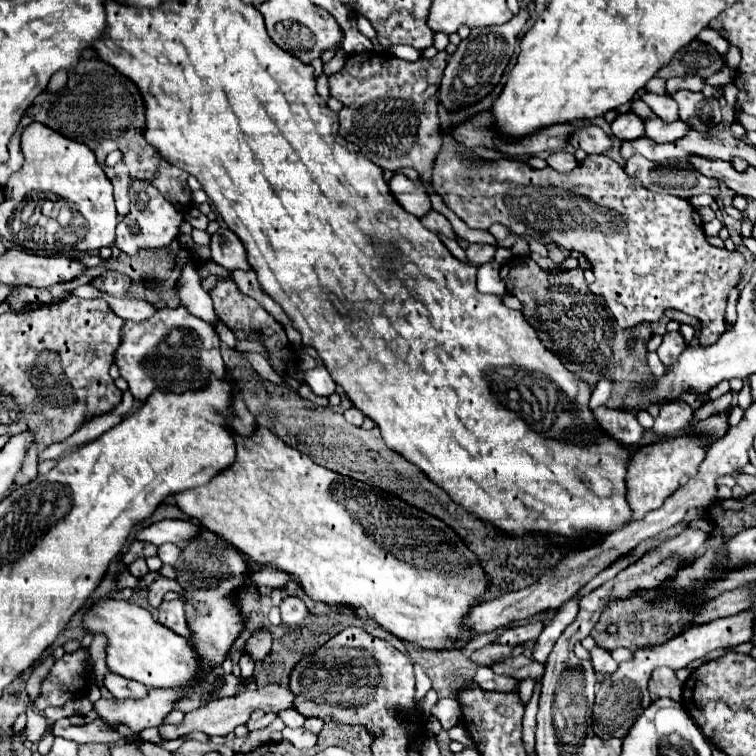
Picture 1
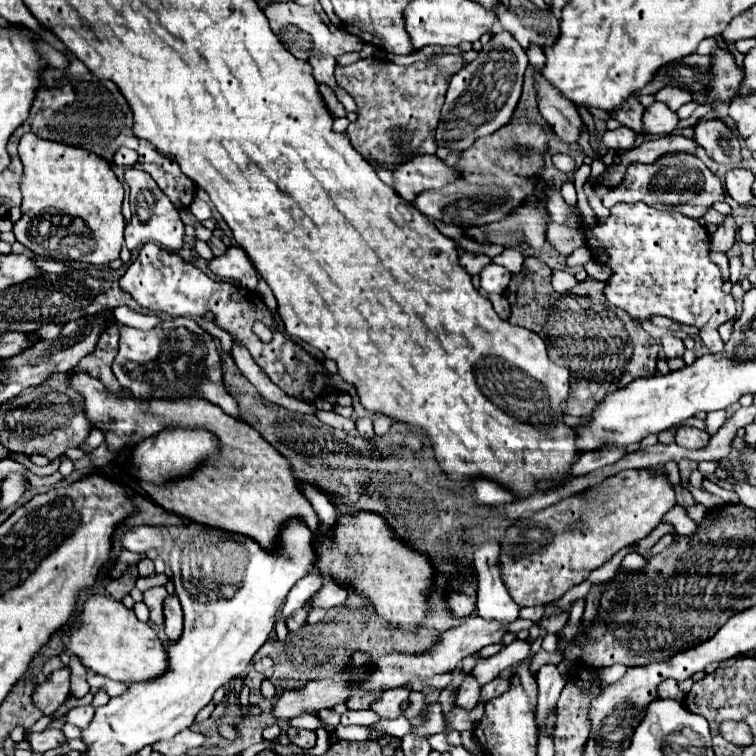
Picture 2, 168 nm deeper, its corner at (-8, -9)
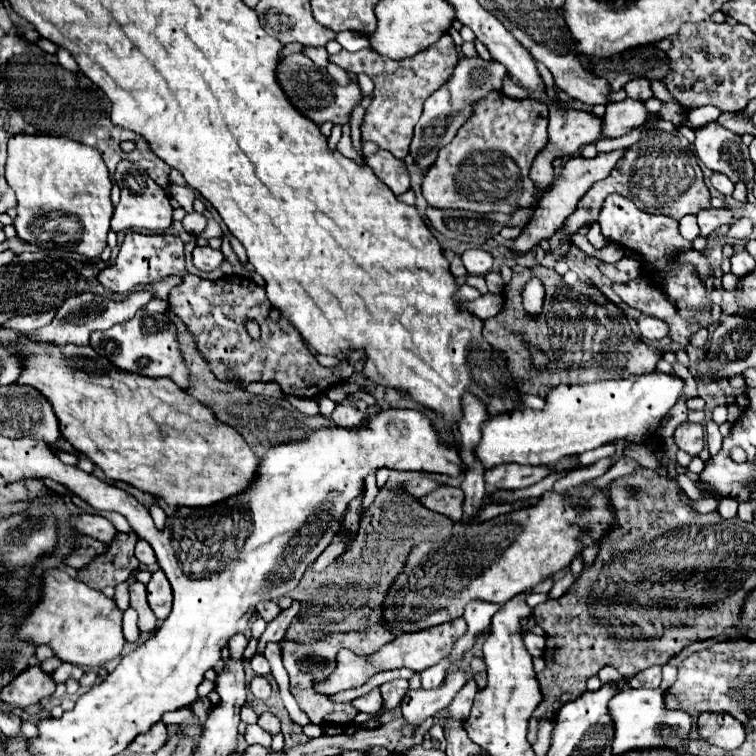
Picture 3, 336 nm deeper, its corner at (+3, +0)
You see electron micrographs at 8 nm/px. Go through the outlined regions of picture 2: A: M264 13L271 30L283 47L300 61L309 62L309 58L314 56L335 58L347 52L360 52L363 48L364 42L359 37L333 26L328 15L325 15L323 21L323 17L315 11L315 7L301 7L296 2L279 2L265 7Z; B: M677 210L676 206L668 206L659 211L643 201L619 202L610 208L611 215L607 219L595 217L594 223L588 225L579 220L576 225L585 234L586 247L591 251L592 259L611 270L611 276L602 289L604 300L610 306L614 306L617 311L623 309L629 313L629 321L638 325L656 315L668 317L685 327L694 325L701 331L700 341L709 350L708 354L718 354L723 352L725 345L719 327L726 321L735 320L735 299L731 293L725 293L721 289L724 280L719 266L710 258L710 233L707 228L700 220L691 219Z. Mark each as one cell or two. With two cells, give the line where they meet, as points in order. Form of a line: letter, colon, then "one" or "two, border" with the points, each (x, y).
A: one
B: one

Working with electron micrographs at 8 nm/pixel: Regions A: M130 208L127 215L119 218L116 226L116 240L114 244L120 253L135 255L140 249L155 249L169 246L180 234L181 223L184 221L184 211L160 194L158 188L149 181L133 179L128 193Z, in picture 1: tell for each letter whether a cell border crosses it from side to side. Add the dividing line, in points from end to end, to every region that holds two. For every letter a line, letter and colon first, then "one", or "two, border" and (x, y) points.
A: one

